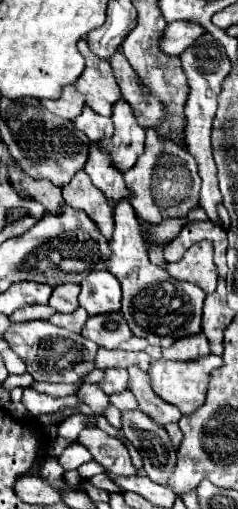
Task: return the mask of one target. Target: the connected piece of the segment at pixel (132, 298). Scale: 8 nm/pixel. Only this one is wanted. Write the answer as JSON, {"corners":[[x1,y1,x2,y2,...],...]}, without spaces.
{"corners":[[124,200,124,204,116,204,114,220,116,228,110,242,110,256,106,260,106,268,118,278,122,286,122,314,132,334,146,338,150,344,160,348,168,348,184,336,198,334,202,320,202,306,206,298,204,290,188,282,178,282,178,280,172,282,172,276,164,268,154,266,148,260,148,252,140,236,140,226,134,208,128,200]]}

